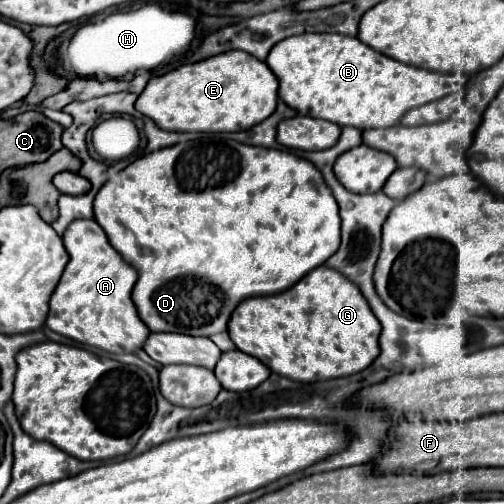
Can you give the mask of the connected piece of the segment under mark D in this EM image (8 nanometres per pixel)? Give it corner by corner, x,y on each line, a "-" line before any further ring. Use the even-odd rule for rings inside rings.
203,137
179,145
171,145
153,153
147,153
139,159
135,159
131,165
127,165
123,171
113,175
97,193
93,203
95,221
103,227
103,231
109,237
109,243
121,253
121,257
137,269
139,279
133,287
133,303
139,311
139,317
151,331
171,331
171,333
185,333
185,335
203,335
211,337
215,333
227,331
227,321
231,311
239,305
239,301
255,295
271,295
281,293
295,285
303,275
307,275
311,269
323,265
341,243
341,219
337,201
331,195
331,189
325,185
323,175
315,169
313,163
307,159
301,159
293,153
279,151
279,149
267,149
267,147
251,147
233,139
215,139
215,137
-
189,165
187,173
181,173
179,167

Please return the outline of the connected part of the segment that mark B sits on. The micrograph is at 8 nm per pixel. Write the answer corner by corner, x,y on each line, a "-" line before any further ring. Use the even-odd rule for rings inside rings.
303,33
279,41
269,57
265,59
269,69
279,79
279,99
295,109
299,115
311,115
315,119
325,119
337,123
339,127
357,127
357,129
381,129
393,127
401,117
415,107
443,99
449,93
461,91
465,85
465,75
461,73
437,73
411,65
403,65
383,53
373,51
369,45
361,43
357,37
347,37
339,33

